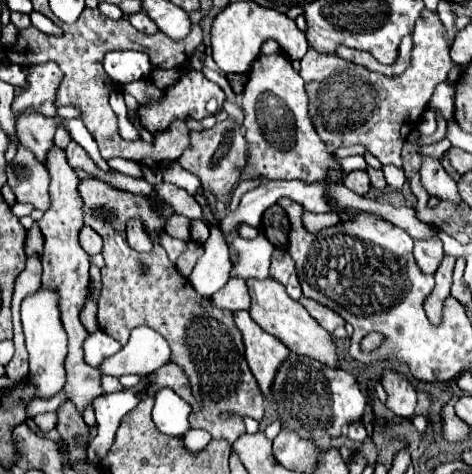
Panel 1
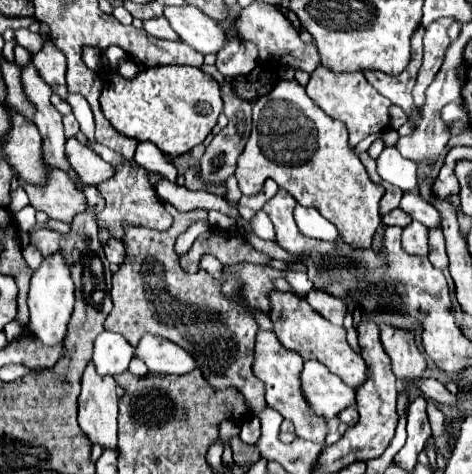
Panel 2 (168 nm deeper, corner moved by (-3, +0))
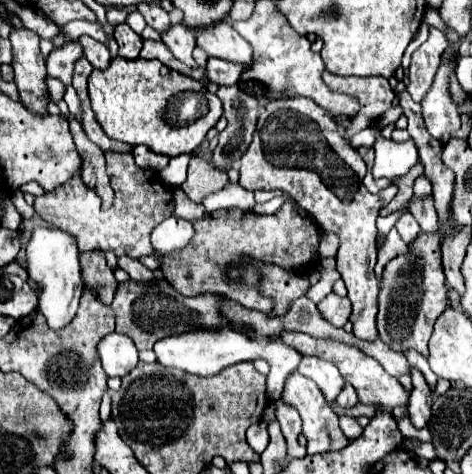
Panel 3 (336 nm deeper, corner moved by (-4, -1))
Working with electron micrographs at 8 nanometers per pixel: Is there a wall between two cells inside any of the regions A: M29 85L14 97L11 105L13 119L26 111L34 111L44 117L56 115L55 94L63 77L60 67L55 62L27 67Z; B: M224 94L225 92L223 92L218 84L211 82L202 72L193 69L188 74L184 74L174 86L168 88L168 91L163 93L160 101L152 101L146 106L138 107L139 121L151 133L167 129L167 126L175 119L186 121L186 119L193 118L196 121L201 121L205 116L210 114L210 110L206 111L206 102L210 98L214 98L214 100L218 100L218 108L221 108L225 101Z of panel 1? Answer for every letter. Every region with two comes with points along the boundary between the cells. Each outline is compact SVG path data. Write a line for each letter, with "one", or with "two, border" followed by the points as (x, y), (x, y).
A: one
B: one

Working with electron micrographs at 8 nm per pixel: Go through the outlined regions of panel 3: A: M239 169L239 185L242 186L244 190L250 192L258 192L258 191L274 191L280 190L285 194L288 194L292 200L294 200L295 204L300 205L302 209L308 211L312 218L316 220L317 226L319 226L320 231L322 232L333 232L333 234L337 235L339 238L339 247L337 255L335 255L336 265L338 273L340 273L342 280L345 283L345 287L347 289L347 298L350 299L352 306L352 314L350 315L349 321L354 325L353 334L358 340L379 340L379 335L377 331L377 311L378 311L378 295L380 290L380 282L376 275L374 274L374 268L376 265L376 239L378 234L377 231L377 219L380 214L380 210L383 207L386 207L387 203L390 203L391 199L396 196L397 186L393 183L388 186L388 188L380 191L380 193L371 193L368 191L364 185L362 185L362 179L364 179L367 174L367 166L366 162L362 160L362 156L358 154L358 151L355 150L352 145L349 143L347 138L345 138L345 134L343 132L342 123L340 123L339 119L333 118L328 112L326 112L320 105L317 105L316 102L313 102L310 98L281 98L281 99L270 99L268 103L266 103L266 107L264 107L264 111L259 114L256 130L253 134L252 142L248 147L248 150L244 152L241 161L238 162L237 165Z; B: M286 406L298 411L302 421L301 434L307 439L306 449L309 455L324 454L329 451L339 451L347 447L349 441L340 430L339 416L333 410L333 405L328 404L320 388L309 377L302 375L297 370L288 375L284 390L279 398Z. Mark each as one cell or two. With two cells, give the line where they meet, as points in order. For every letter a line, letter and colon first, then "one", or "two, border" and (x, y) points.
A: one
B: one

